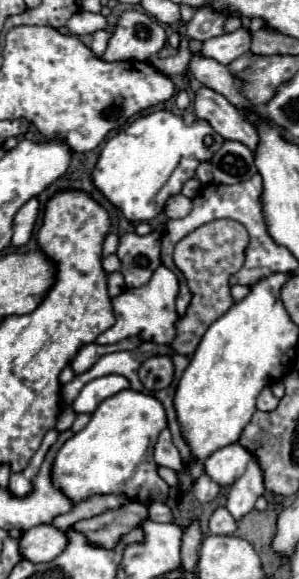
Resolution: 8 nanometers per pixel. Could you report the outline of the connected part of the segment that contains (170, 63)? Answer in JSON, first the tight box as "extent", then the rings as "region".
{"extent":[152,23,191,84],"region":[[[181,23],[179,33],[183,35],[179,53],[167,58],[156,57],[152,60],[152,65],[157,67],[161,73],[165,73],[165,75],[181,75],[182,73],[186,84],[189,84],[189,78],[186,75],[186,71],[187,67],[189,67],[189,61],[191,61],[191,51],[187,49],[187,47],[189,47],[189,39],[185,37],[185,23]]]}

